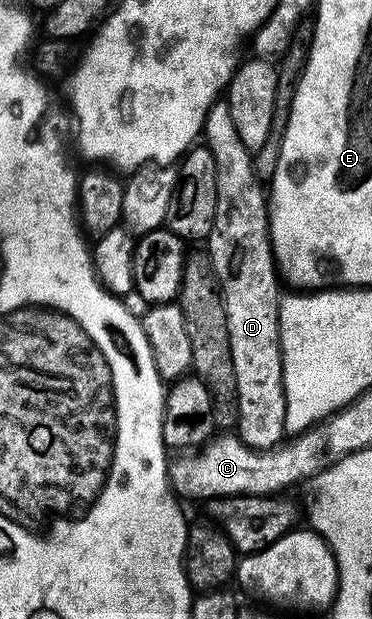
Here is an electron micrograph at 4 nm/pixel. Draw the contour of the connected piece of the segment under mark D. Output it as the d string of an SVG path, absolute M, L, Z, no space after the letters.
M224 102L213 104L206 115L204 147L216 158L216 222L205 241L214 273L222 285L222 301L228 318L228 346L232 350L232 370L236 370L238 418L236 435L250 448L265 450L283 443L286 430L286 391L282 377L282 331L280 330L280 273L274 263L274 247L270 241L270 209L268 192L254 173L251 149L240 142L240 134L232 123L232 110Z

